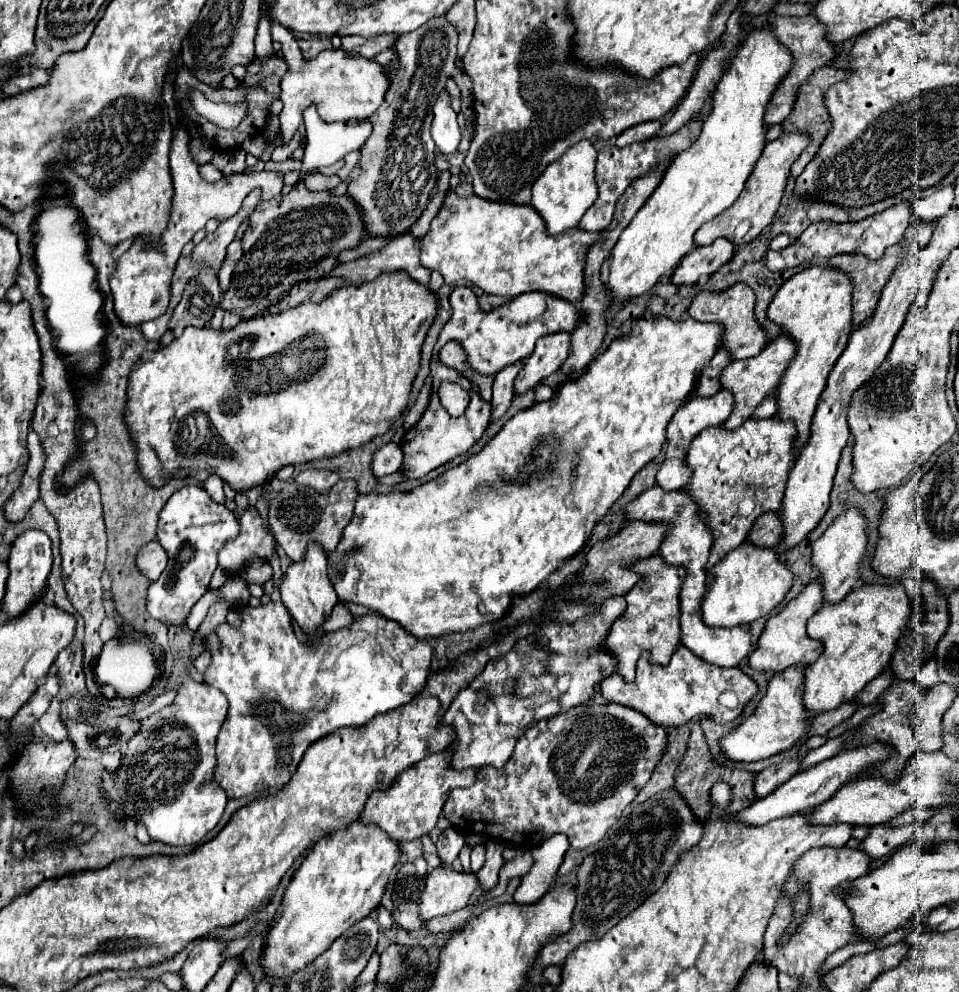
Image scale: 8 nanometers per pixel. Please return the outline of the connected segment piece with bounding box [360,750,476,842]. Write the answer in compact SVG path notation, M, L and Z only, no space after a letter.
M444 750L436 756L426 756L426 760L402 772L388 790L374 792L366 802L364 810L360 812L360 822L380 826L396 842L422 838L430 834L430 830L436 826L438 816L442 812L442 804L446 802L446 796L450 794L450 790L466 788L474 784L474 776L476 776L476 770L472 768L462 772L456 772L450 768L450 750Z

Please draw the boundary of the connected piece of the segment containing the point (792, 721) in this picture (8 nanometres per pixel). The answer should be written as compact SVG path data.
M788 668L784 672L772 674L768 682L768 690L762 696L760 704L756 706L754 714L740 722L736 728L730 730L730 734L722 736L718 740L718 746L726 760L730 762L756 762L770 756L776 756L780 752L790 750L794 744L798 744L806 730L808 730L808 710L802 704L802 692L804 692L804 672L802 668Z

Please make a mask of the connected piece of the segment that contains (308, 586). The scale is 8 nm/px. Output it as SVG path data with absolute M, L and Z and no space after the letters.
M308 544L302 562L290 564L290 568L284 572L282 582L280 582L282 604L286 606L290 616L296 620L296 624L306 634L314 634L314 630L330 616L332 608L338 604L336 592L330 586L330 580L326 574L326 564L328 564L328 558L326 558L326 552L322 550L322 546L320 544Z

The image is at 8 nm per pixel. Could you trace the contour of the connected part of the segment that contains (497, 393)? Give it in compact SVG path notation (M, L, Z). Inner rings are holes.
M524 360L516 362L512 366L502 368L496 378L494 378L494 396L492 396L492 422L496 422L510 406L512 398L514 398L514 388L512 382L518 376L518 372L522 370Z

